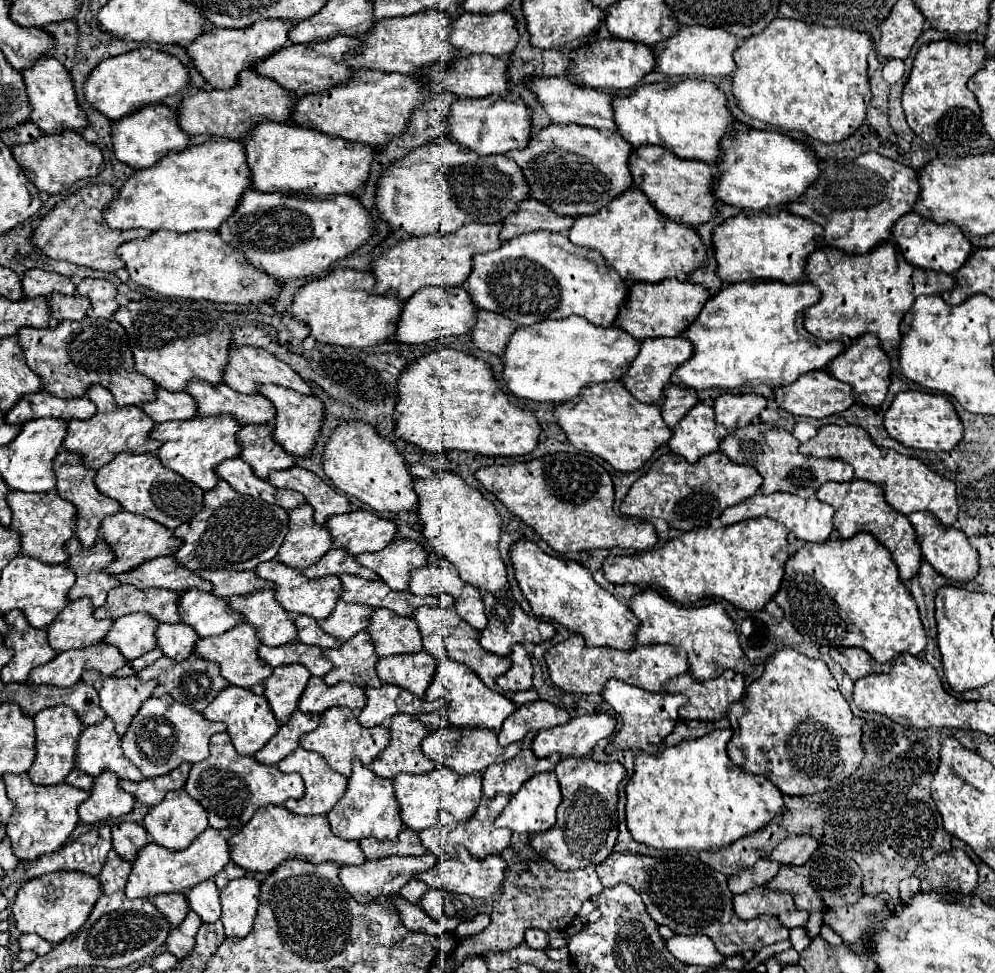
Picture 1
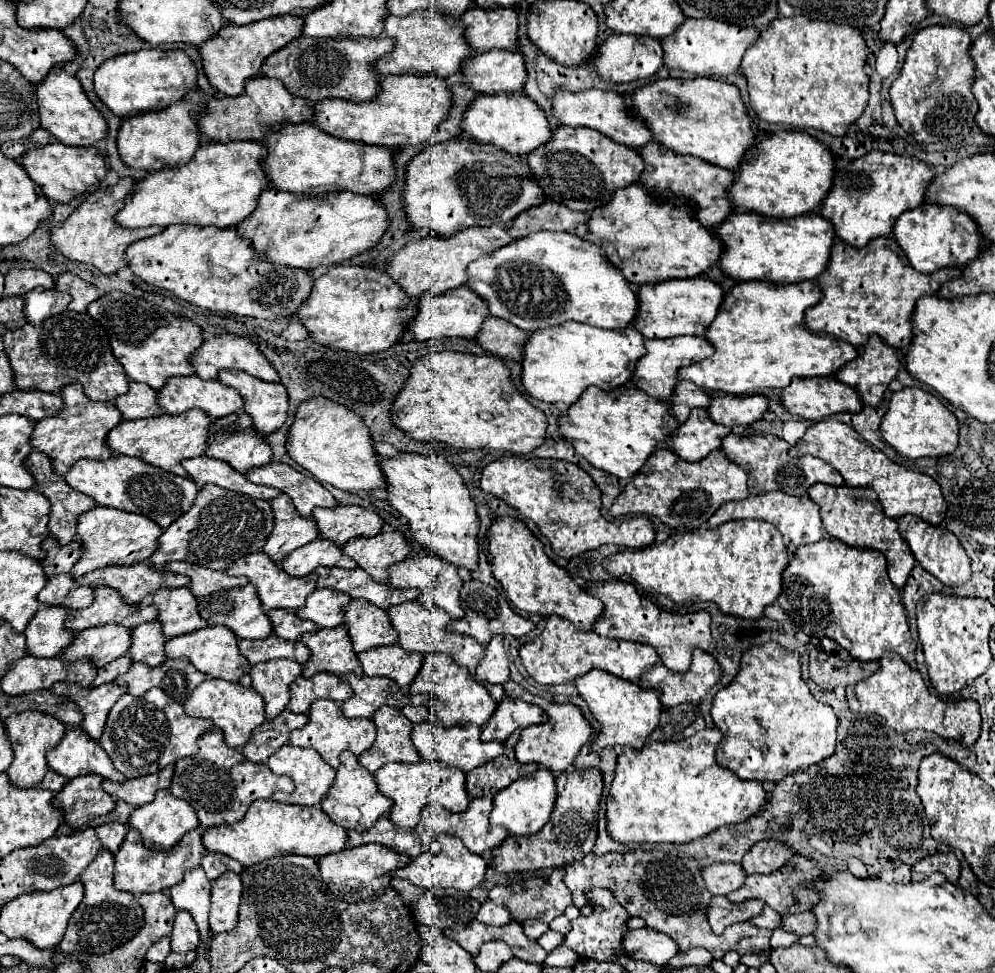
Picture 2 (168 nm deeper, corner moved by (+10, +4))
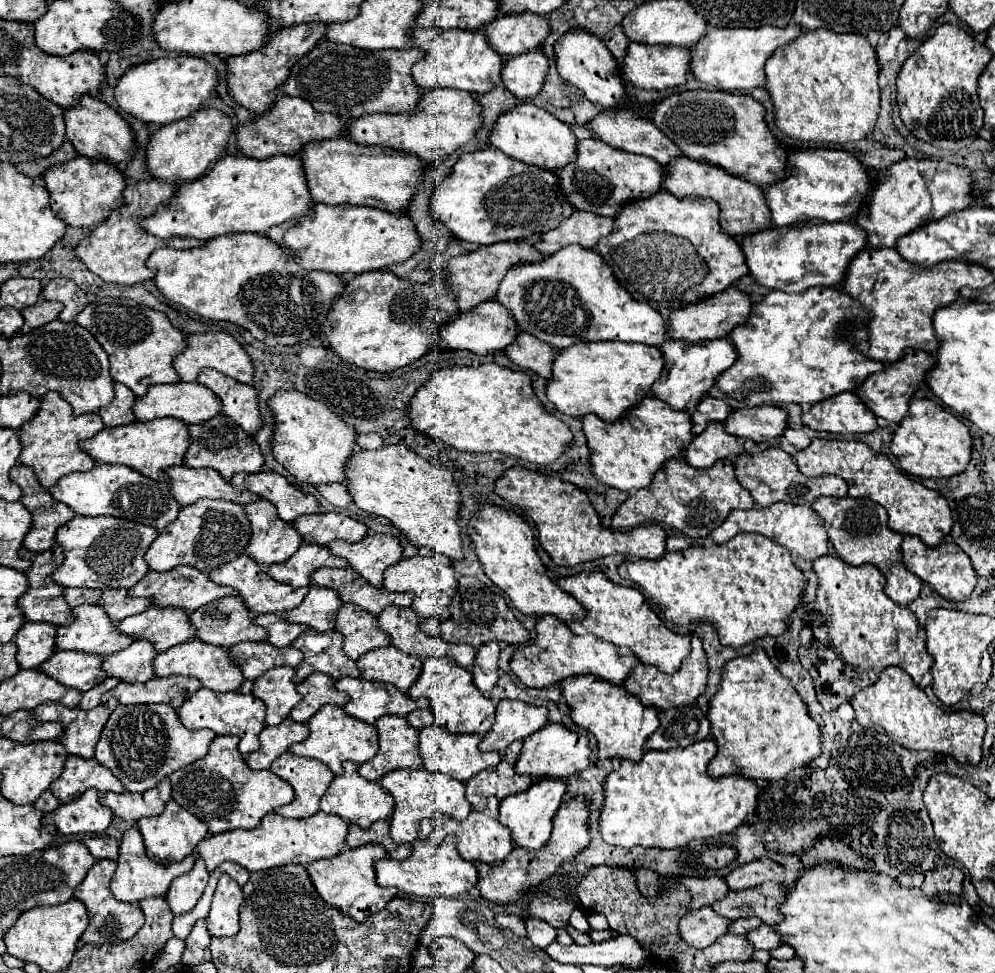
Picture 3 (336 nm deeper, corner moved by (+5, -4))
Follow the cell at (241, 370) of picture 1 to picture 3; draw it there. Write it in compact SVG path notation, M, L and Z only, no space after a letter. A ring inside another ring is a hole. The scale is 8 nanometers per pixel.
M229 333L189 335L187 349L181 355L177 355L177 359L173 361L173 367L179 373L181 381L197 381L201 369L207 369L207 367L221 371L223 375L233 377L235 381L241 381L241 383L253 383L253 379L255 379L255 365L251 361L251 357L243 349L243 345L235 337L231 337Z

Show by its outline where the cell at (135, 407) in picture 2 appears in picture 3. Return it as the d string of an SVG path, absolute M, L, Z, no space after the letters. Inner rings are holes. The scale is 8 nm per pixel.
M115 383L115 399L113 399L113 403L99 411L99 415L103 417L103 423L107 427L135 423L137 421L135 415L133 415L135 401L137 401L137 395L133 391L129 391L129 387L125 387L123 383Z

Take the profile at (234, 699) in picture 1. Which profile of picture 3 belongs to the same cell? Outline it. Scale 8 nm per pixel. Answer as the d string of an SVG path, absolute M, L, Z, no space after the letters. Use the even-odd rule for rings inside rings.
M205 687L191 695L191 699L187 699L183 707L177 709L177 715L187 729L211 729L217 735L237 735L241 739L241 755L249 755L259 749L259 733L265 727L265 707L261 699L243 693L215 693Z

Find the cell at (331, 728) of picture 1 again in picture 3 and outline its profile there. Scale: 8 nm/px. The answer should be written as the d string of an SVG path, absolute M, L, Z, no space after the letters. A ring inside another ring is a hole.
M321 707L321 711L309 719L309 731L309 737L301 743L293 743L289 751L323 761L335 775L341 775L343 761L353 761L361 765L373 759L373 755L377 753L377 729L365 721L349 717L341 707Z

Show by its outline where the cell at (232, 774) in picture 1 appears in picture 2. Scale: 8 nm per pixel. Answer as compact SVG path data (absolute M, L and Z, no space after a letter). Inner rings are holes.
M218 727L206 731L206 735L198 739L198 747L200 751L196 753L196 757L180 759L174 765L170 791L172 795L188 801L196 809L202 827L240 821L246 815L250 803L258 799L268 799L274 791L294 791L294 783L290 777L278 777L266 765L250 763L238 749L228 747Z

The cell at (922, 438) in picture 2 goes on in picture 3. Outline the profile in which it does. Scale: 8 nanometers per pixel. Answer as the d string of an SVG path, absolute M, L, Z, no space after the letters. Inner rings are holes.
M911 399L907 415L893 433L891 451L897 457L901 469L909 475L951 477L965 471L965 465L971 459L971 435L959 417L949 413L945 407L931 399Z

